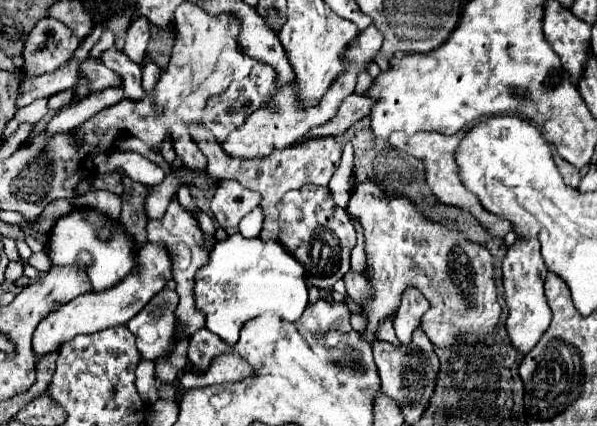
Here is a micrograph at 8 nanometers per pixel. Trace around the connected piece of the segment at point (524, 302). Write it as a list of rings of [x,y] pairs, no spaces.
[[[517,238],[515,244],[507,250],[507,256],[503,260],[503,286],[505,286],[505,300],[509,306],[507,316],[507,332],[511,338],[511,344],[527,354],[541,338],[541,334],[547,330],[551,322],[551,310],[547,306],[547,298],[543,292],[543,280],[547,276],[545,262],[541,258],[541,246],[535,238],[523,240]]]

